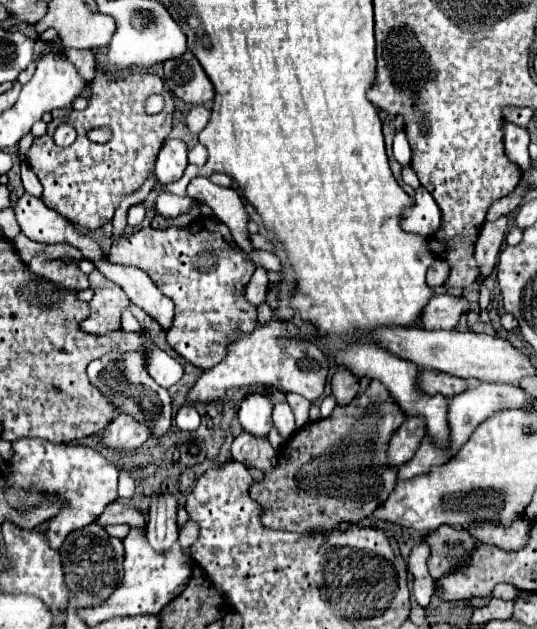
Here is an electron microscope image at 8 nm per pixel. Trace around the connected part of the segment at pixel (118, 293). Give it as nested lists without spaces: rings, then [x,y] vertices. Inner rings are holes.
[[[95,267],[89,275],[89,287],[95,291],[89,301],[89,317],[79,323],[85,333],[91,335],[107,335],[111,331],[121,329],[121,315],[129,309],[127,295],[119,285],[113,285],[101,271]]]

